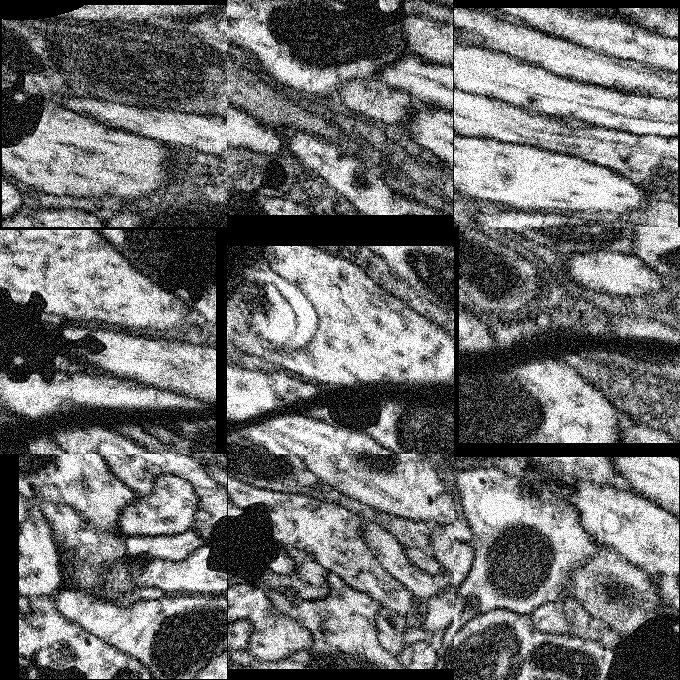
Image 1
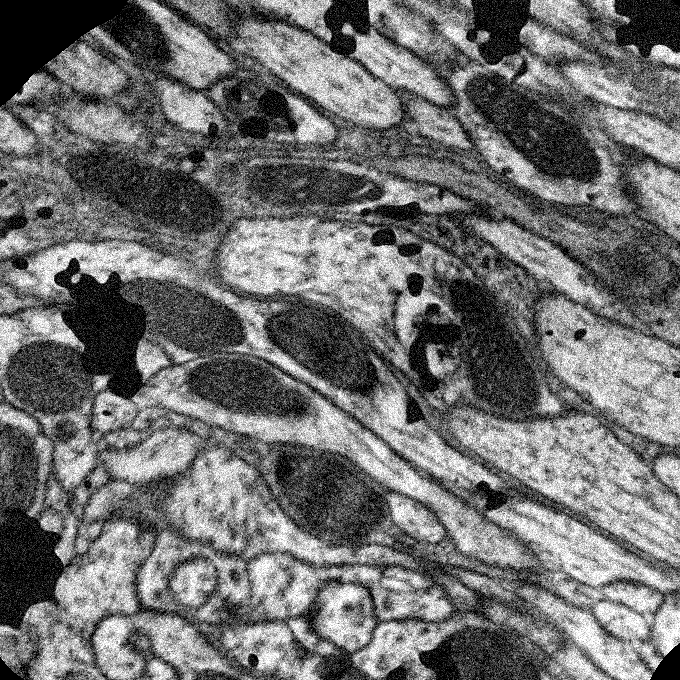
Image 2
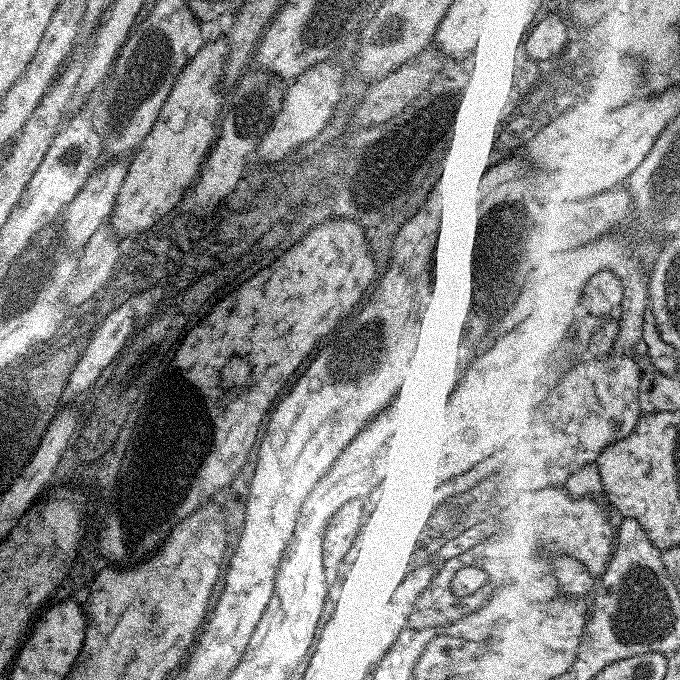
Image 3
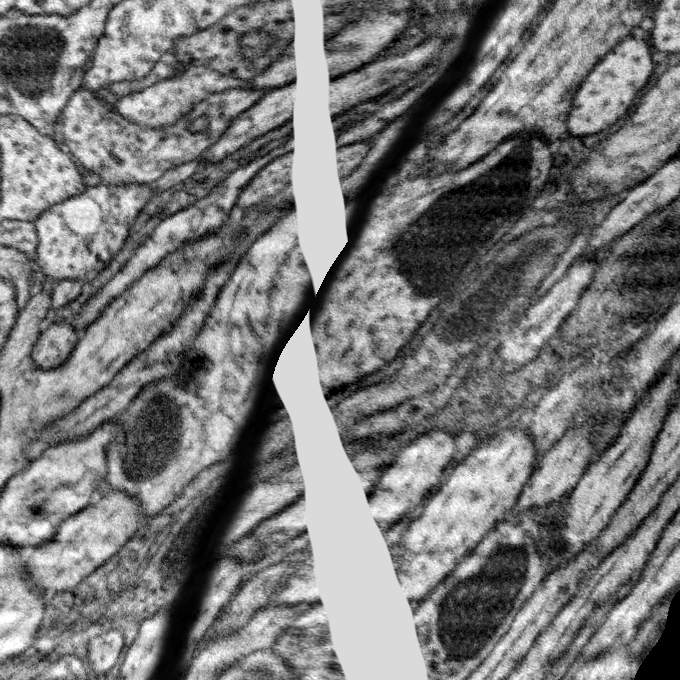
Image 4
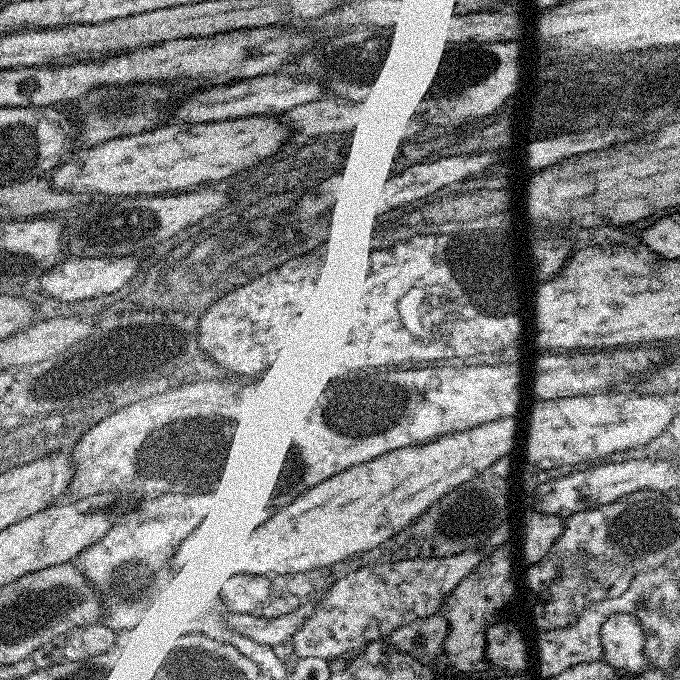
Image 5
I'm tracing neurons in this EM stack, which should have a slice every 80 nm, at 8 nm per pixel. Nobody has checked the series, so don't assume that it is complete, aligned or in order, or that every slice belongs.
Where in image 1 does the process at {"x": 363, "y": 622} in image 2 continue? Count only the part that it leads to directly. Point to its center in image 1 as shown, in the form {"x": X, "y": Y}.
{"x": 167, "y": 513}

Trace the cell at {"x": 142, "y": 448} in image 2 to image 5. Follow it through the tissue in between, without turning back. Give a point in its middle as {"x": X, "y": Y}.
{"x": 275, "y": 631}

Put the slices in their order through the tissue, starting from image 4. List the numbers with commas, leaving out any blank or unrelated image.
4, 3, 5, 1, 2

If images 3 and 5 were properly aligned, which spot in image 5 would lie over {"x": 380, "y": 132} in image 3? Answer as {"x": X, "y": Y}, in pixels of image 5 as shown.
{"x": 115, "y": 335}

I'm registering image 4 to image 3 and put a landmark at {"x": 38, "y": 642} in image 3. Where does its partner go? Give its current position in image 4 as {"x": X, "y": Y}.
{"x": 615, "y": 102}

